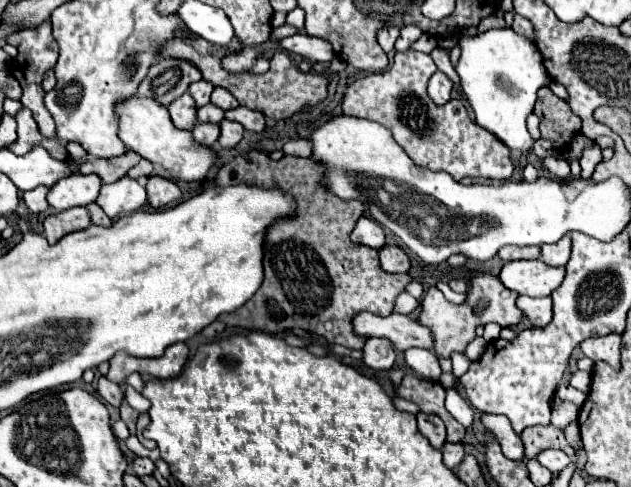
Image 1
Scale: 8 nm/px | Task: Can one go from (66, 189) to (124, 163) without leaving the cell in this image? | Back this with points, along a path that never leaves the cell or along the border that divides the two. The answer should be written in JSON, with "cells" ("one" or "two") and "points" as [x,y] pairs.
{"cells":"two","points":[[78,171],[82,175],[98,175],[98,177],[100,177],[100,179],[102,180],[103,184]]}

